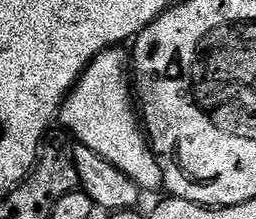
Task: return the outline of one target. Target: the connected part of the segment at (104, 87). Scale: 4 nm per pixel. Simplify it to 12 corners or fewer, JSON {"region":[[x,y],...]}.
{"region":[[104,50],[59,115],[143,192],[165,185],[131,58]]}

